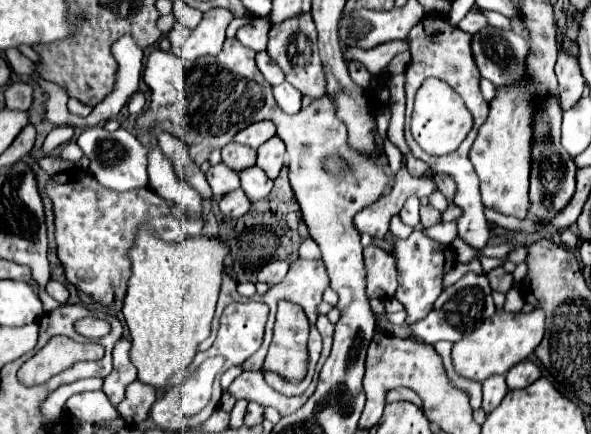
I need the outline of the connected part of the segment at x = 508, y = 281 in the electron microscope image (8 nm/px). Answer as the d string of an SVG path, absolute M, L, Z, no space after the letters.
M496 267L496 269L492 269L486 277L488 277L488 281L490 281L490 287L492 287L494 291L500 291L500 293L506 293L506 291L514 285L514 277L512 277L512 273L504 271L504 267Z

